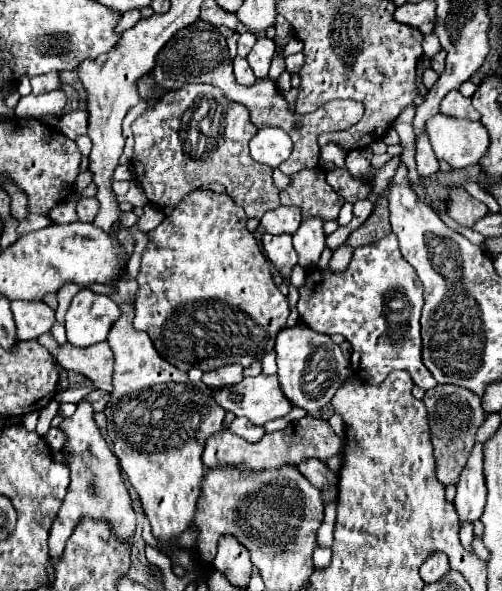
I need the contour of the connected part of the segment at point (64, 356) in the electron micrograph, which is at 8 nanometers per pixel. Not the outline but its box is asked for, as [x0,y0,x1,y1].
[41,333,113,391]

